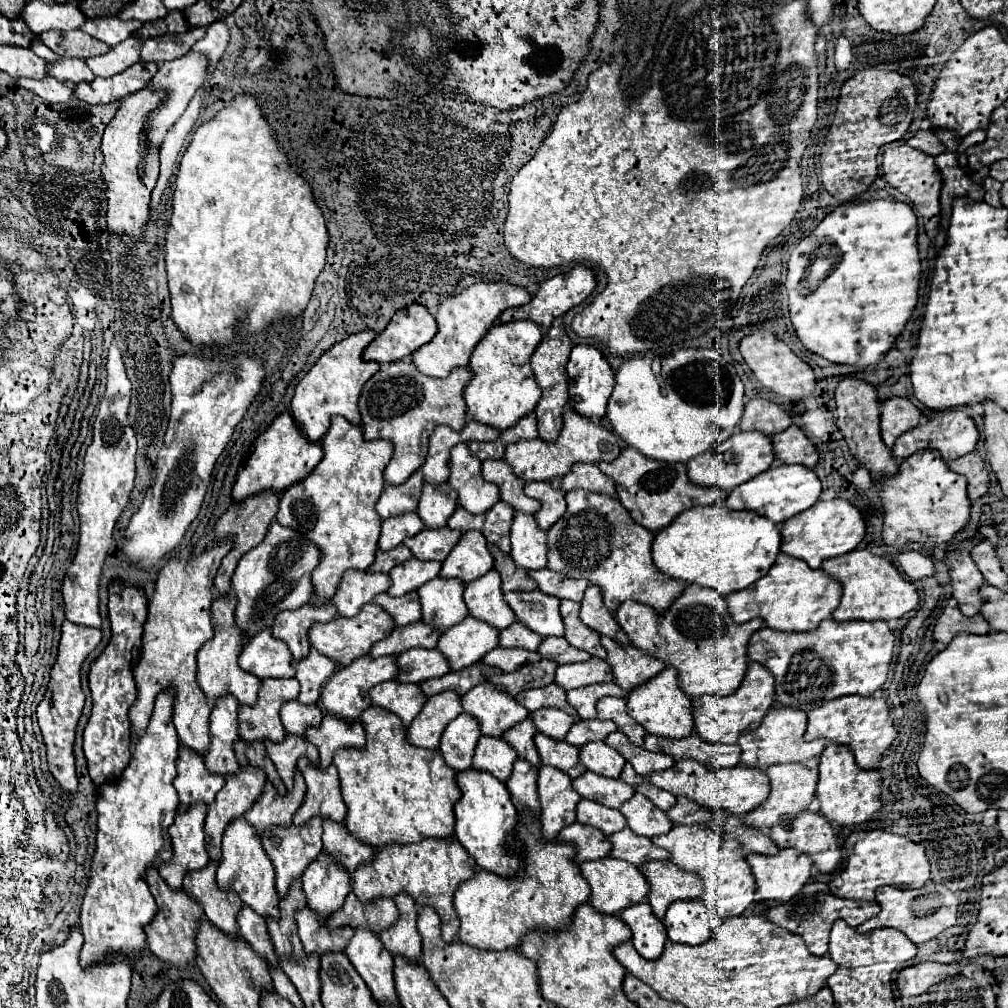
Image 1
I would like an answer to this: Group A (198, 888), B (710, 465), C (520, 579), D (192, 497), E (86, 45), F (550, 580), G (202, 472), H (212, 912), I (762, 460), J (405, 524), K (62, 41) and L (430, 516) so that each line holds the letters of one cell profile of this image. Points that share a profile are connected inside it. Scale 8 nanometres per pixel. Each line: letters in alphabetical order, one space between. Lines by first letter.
A H
B I
C
D G
E K
F
J
L

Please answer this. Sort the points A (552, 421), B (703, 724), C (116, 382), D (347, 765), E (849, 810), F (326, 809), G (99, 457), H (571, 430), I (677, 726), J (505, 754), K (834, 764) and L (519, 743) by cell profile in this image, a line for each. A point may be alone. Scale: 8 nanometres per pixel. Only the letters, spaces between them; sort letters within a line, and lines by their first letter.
A
B
C G
D
E K
F
H
I
J
L

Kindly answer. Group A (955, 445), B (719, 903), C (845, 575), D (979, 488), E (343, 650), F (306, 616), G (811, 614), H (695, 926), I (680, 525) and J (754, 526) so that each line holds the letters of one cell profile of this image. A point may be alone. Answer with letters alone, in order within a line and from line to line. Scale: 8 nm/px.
A
B
C
D
E
F
G
H
I J

